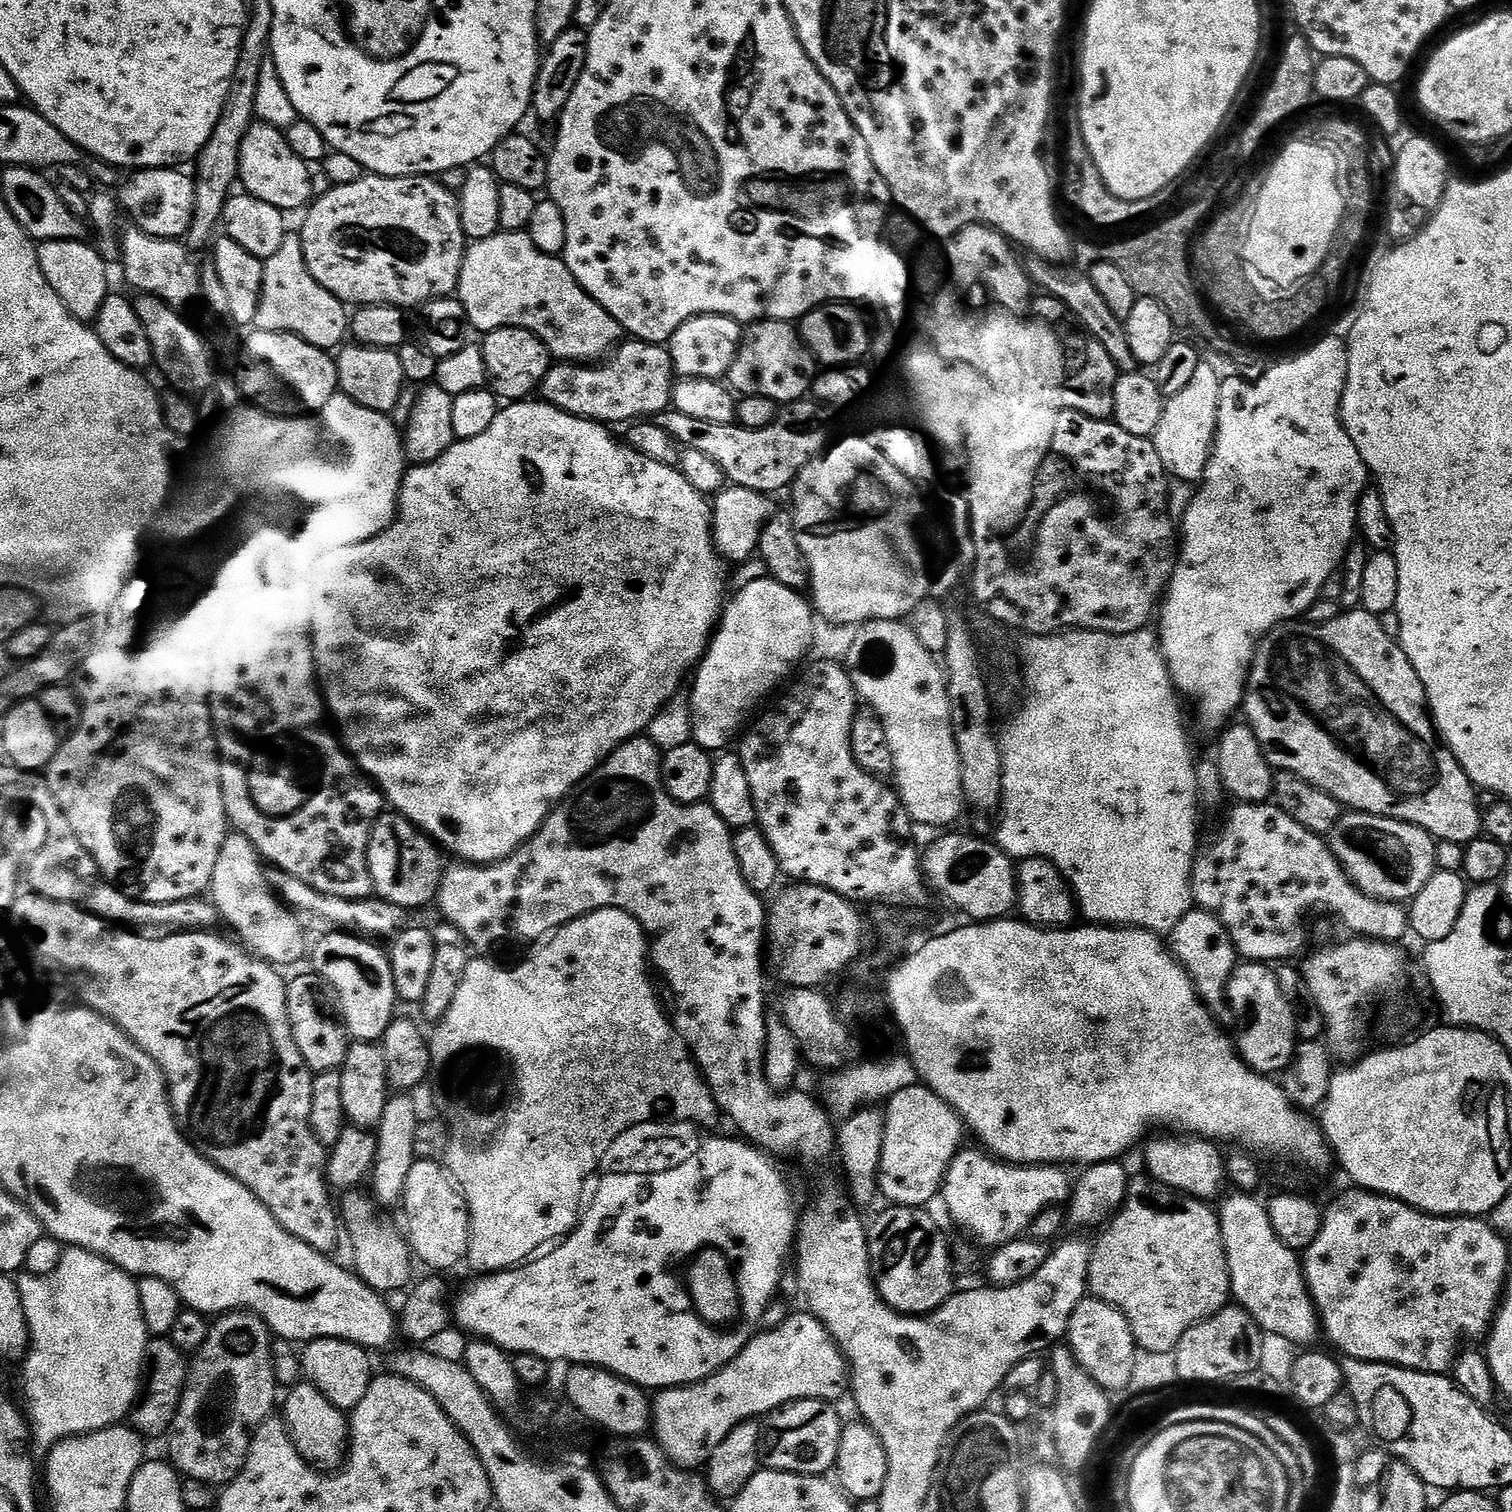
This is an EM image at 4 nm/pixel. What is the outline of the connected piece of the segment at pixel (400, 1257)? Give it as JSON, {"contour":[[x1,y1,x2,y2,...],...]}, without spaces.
{"contour":[[360,1194,345,1195,348,1197,344,1200,344,1208,342,1204,342,1224,347,1235,348,1232,352,1235,352,1252,356,1255,354,1271,375,1292,389,1294,388,1292,402,1291,403,1293,413,1283,414,1257,408,1241,401,1233,399,1236,394,1229,388,1228,387,1222,376,1213,377,1205,371,1199,368,1201,366,1197,356,1195]]}

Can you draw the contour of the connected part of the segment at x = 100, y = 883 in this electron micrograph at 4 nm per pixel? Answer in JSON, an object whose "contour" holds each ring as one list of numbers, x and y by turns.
{"contour":[[53,802,52,808,48,808,48,812,42,814,46,817,49,837,46,838,43,850,31,857,32,872,29,878,28,875,26,878,29,889,37,895,58,901,60,904,72,904,99,920,107,920,113,926,123,926,148,940,161,940,165,936,175,935,176,932,212,930,217,927,216,906,208,898,169,904,143,904,140,900,130,899,117,885,110,883,100,873,86,846,78,842,78,834,74,834,74,829,70,826,66,814,62,814,62,806,58,806,58,802]]}

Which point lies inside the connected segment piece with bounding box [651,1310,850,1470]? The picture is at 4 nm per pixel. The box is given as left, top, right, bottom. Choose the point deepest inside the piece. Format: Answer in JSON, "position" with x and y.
{"position":[799,1360]}

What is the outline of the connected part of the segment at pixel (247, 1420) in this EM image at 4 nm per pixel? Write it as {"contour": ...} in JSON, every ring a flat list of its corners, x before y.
{"contour":[[243,1310,238,1312,229,1312,221,1315,220,1320,211,1325,208,1329,208,1337,204,1345,200,1347,200,1351,195,1353,194,1359,190,1364,190,1371,188,1373,188,1385,184,1388,184,1397,180,1403,180,1409,178,1414,174,1418,171,1428,166,1433,166,1441,168,1440,168,1452,171,1463,174,1465,177,1472,183,1474,185,1477,190,1479,196,1479,198,1482,209,1486,226,1486,229,1484,234,1477,236,1477,242,1470,244,1465,244,1459,248,1457,248,1451,250,1450,250,1442,252,1441,252,1434,255,1432,256,1427,267,1420,269,1416,273,1415,275,1406,278,1404,278,1396,276,1400,276,1391,278,1391,278,1385,276,1382,276,1371,272,1368,272,1346,274,1343,273,1333,270,1331,267,1324,260,1319,259,1316,245,1312]]}

